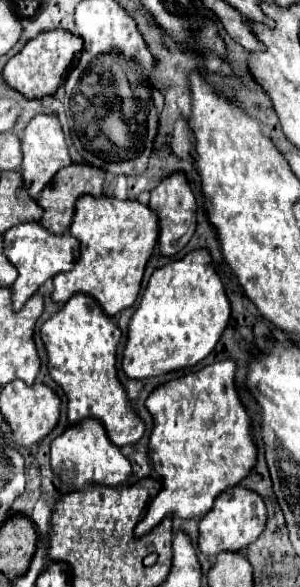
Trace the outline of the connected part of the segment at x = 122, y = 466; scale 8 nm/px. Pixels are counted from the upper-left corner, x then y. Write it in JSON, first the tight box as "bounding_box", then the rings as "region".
{"bounding_box":[52,418,132,488],"region":[[[84,418],[70,426],[64,434],[60,434],[52,442],[52,470],[60,478],[60,482],[82,488],[86,484],[104,484],[104,486],[118,486],[130,478],[132,464],[122,454],[118,446],[114,446],[106,434],[106,428],[96,418]]]}

